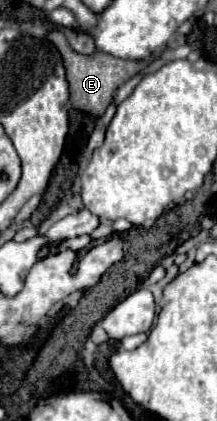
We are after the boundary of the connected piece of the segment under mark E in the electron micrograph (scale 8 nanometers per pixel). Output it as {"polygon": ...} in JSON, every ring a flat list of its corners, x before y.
{"polygon":[[57,29,47,33,47,39,61,51,63,57,63,65,67,71,67,81,69,81,69,93,71,93,71,105,79,111,89,113,91,117,101,117,105,113,105,109,111,105,113,95,117,91,119,85,123,85,127,79,131,79,133,75,141,73,149,61,127,61,127,59,113,59,113,55,105,55,103,51,95,51,93,55,79,55,75,53,65,35]]}

